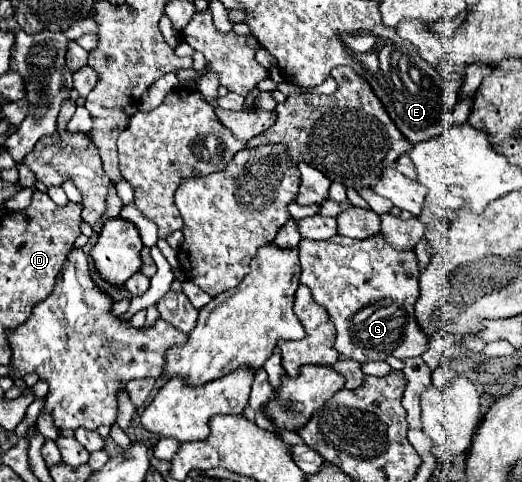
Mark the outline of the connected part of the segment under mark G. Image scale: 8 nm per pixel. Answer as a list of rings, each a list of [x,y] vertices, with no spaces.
[[[377,234],[367,240],[353,240],[343,236],[333,236],[331,240],[301,240],[301,284],[305,284],[313,298],[327,310],[335,324],[335,350],[347,358],[361,364],[385,360],[387,356],[407,358],[421,356],[427,350],[429,338],[423,334],[415,320],[415,302],[419,298],[419,268],[415,252],[395,250],[387,240]]]

